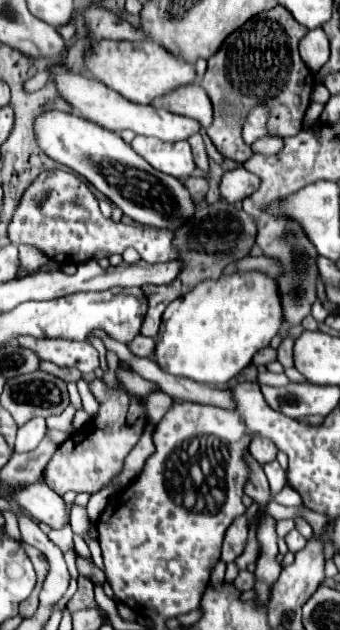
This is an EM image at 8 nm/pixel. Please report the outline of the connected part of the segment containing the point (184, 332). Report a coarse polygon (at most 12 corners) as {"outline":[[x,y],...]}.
{"outline":[[264,273],[202,281],[166,307],[152,357],[222,387],[282,311]]}

